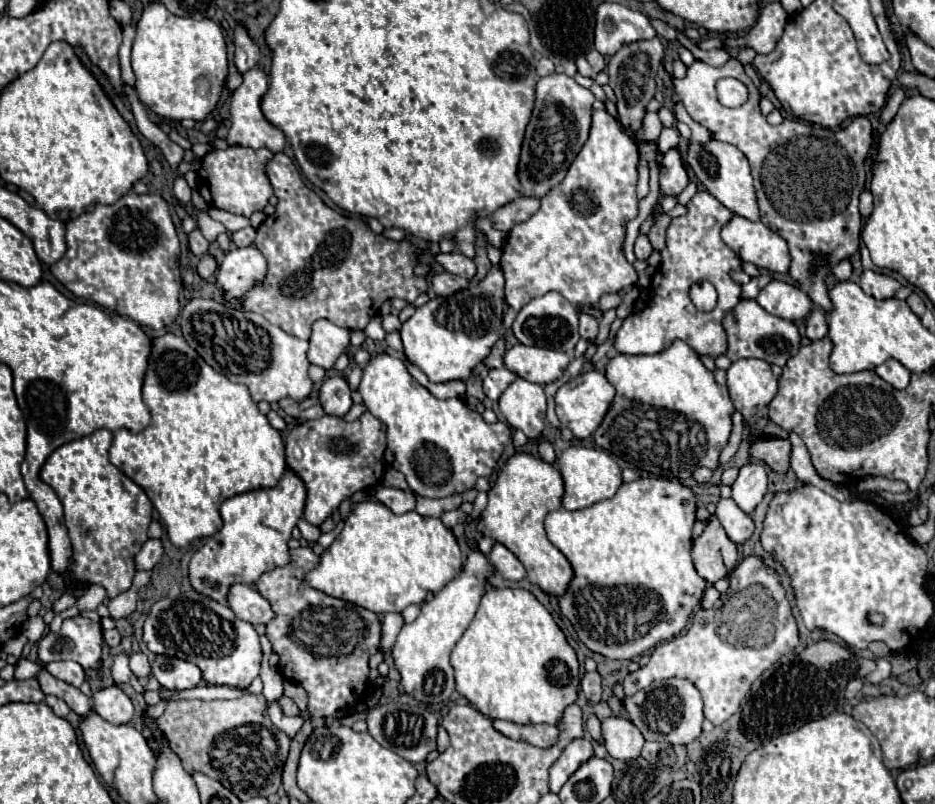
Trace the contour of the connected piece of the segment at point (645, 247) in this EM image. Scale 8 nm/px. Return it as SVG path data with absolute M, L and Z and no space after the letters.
M639 233L637 241L635 241L635 257L637 257L637 259L649 259L651 251L653 251L653 247L651 247L651 243L649 243L649 237Z

